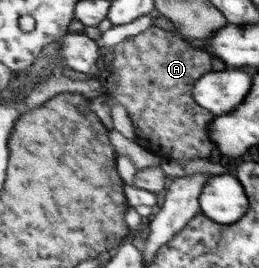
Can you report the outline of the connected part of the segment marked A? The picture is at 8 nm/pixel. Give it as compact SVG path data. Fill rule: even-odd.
M154 25L141 33L140 35L131 37L130 39L118 44L114 47L115 62L114 69L119 70L120 78L119 85L113 95L115 96L110 103L110 107L115 107L121 104L127 108L127 111L134 121L134 126L139 134L138 143L141 146L147 147L158 155L164 153L164 157L172 153L172 157L180 157L178 161L186 161L196 157L208 158L212 151L212 137L210 137L210 128L216 117L212 112L202 108L201 105L196 105L193 91L195 84L205 75L212 71L212 57L210 53L206 53L205 48L192 46L190 42L176 36L173 32L160 29ZM162 113L168 113L170 117L182 117L180 125L184 127L186 133L182 133L180 143L162 143Z

